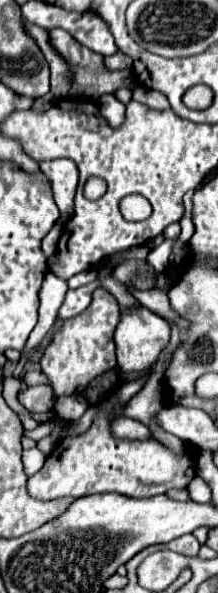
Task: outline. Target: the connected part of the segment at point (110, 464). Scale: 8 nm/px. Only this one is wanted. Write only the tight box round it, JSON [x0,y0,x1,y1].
[28,394,196,500]

